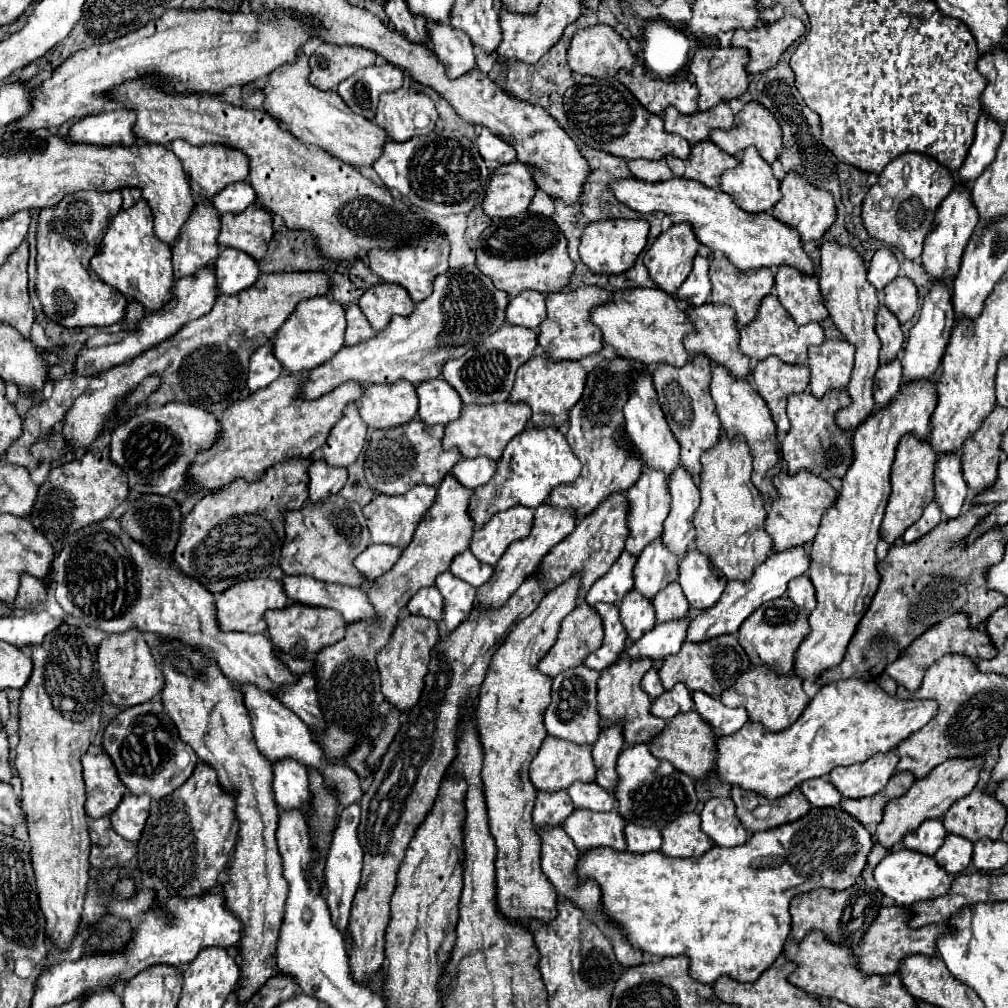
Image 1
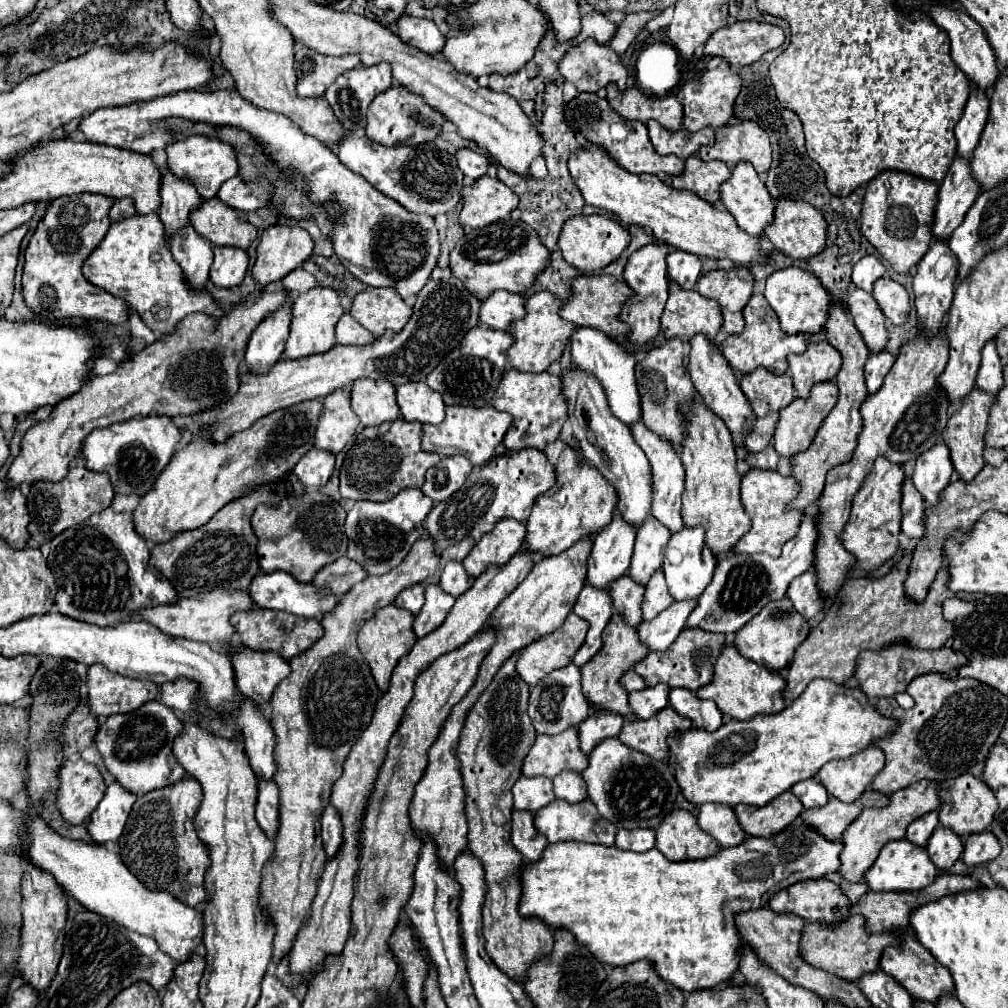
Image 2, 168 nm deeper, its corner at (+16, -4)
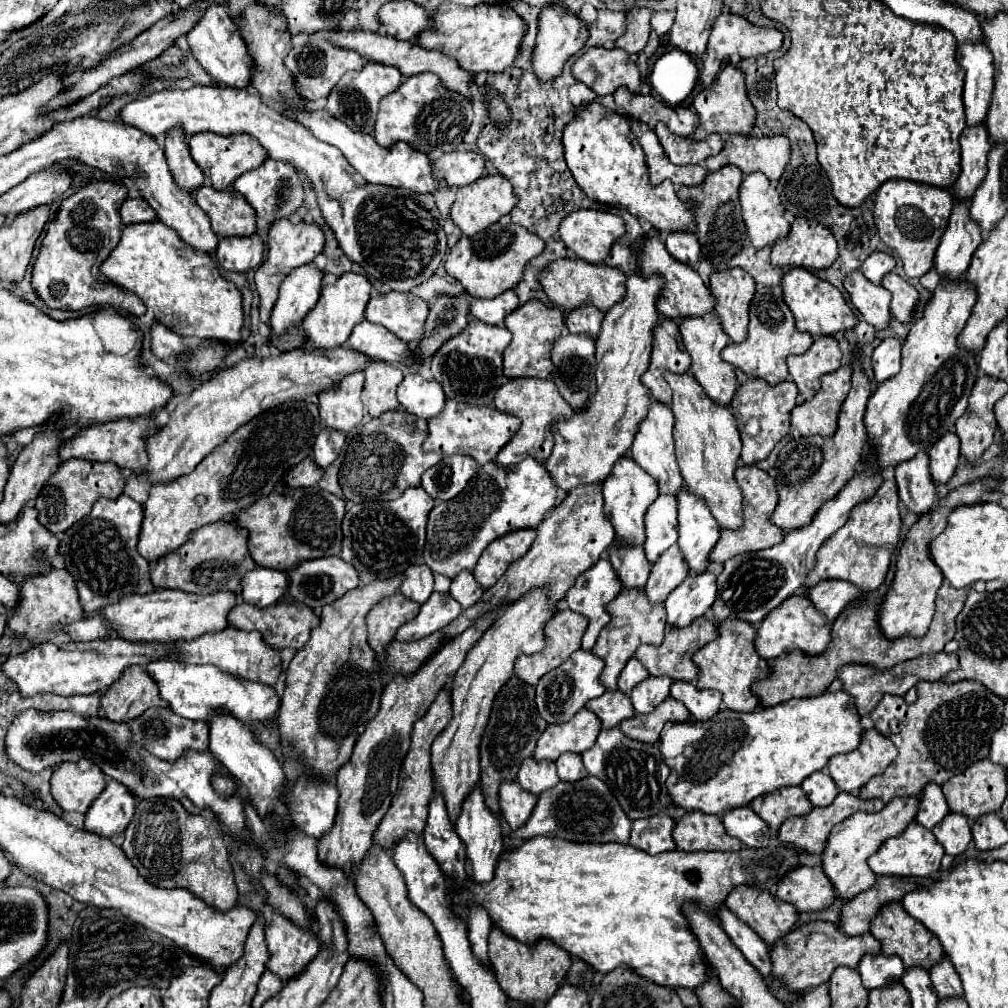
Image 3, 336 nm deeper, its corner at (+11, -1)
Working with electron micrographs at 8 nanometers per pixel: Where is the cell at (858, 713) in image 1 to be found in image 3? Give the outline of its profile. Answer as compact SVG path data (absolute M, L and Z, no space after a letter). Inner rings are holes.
M845 690L825 692L811 698L793 698L749 714L721 710L707 722L691 720L685 724L669 724L663 734L663 740L667 742L667 746L663 742L663 762L671 768L667 778L671 800L685 810L699 810L705 814L721 814L729 808L747 806L753 798L765 796L771 790L799 786L807 776L823 770L831 756L855 750L863 740L863 732L861 716L855 710L853 698L845 694Z

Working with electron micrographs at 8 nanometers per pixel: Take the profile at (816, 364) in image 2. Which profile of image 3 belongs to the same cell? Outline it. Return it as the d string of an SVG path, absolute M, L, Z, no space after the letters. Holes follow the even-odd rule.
M819 336L807 352L787 358L791 380L797 384L805 400L817 394L821 376L835 372L841 366L841 358L843 352L839 350L837 340L831 336Z

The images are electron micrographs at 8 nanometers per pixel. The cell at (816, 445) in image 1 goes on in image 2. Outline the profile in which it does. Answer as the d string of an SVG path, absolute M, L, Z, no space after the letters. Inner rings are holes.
M824 381L824 383L816 383L812 387L812 393L808 399L794 399L788 407L784 407L780 411L780 419L776 425L776 433L774 433L774 447L776 451L790 459L794 453L808 449L808 445L812 443L818 427L822 425L822 421L826 419L826 415L834 409L838 401L838 387L834 381Z

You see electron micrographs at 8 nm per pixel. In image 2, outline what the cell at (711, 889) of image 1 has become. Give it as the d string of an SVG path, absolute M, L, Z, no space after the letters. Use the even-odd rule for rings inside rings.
M800 817L772 839L748 837L742 845L722 849L706 859L670 861L658 849L636 853L592 843L556 843L544 849L544 857L536 865L524 863L524 869L520 869L520 885L524 885L520 915L540 917L550 929L570 931L576 935L576 943L586 945L600 963L616 967L646 959L656 967L660 979L692 993L696 989L716 987L738 971L740 935L734 919L722 913L724 901L748 899L760 905L782 887L836 873L840 851L842 843L826 841L820 833L804 825Z

